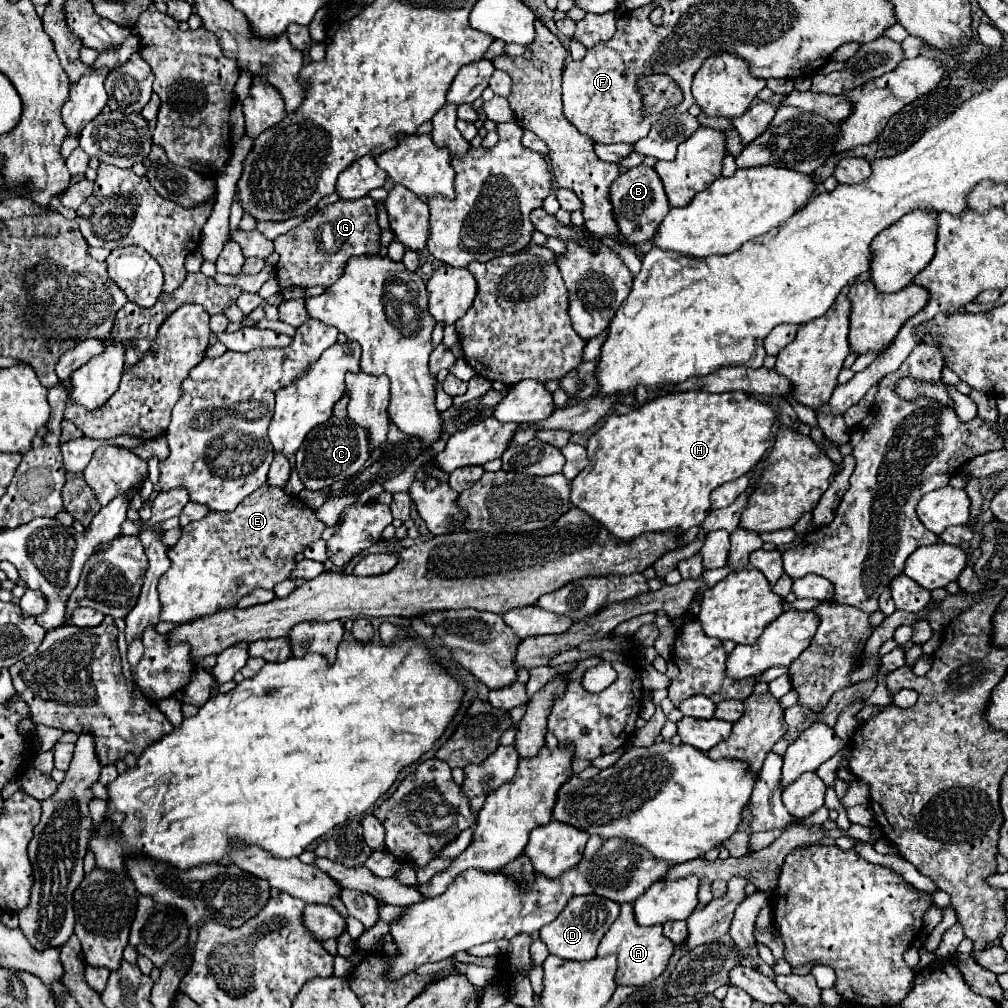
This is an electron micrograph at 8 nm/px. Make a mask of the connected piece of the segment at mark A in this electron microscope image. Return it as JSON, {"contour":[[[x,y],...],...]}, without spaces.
{"contour":[[[630,902],[620,906],[620,916],[614,920],[614,924],[604,934],[598,946],[598,956],[606,956],[606,954],[618,956],[616,984],[622,986],[644,986],[652,982],[656,976],[660,976],[666,970],[672,952],[674,952],[674,944],[662,934],[662,926],[654,926],[654,928],[638,926],[638,922],[634,920],[634,906]]]}

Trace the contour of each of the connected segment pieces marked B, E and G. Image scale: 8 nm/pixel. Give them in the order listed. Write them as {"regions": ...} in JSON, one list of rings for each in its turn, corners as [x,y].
{"regions":[[[[640,164],[636,168],[630,168],[622,172],[610,186],[610,202],[614,210],[614,220],[620,230],[620,238],[630,244],[642,244],[646,240],[652,240],[660,222],[668,214],[670,206],[666,204],[666,192],[662,188],[662,182],[658,180],[658,174],[654,168]]],[[[262,484],[256,492],[246,496],[234,512],[208,512],[202,520],[190,522],[182,528],[180,540],[168,550],[170,568],[162,574],[158,592],[162,602],[162,620],[184,622],[198,616],[210,616],[218,610],[234,608],[236,602],[252,592],[254,588],[274,588],[278,582],[286,580],[294,568],[294,556],[302,552],[308,544],[320,540],[324,524],[316,518],[314,510],[306,508],[298,496],[288,496],[284,488]]],[[[370,196],[358,200],[338,200],[320,208],[312,218],[300,222],[284,236],[274,240],[280,254],[276,272],[280,288],[288,286],[332,286],[354,256],[376,256],[380,250],[378,208]]]]}

